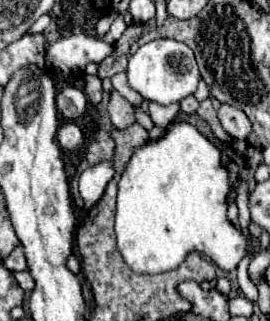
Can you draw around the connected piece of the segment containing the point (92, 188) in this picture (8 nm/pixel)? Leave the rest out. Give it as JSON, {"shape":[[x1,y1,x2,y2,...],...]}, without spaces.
{"shape":[[101,162,97,166,91,166,79,176,79,194,85,202,85,210,93,208,99,202,111,176,113,176,111,162]]}

